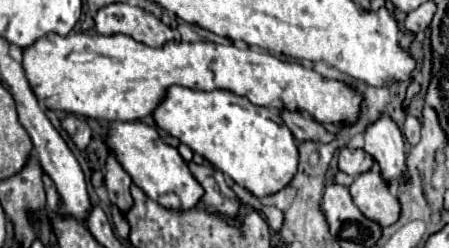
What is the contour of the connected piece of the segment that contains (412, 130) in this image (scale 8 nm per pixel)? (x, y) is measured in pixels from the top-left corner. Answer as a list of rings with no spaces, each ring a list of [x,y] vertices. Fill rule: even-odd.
[[[406,115],[404,121],[404,137],[410,145],[416,145],[420,141],[420,119],[414,115]]]

